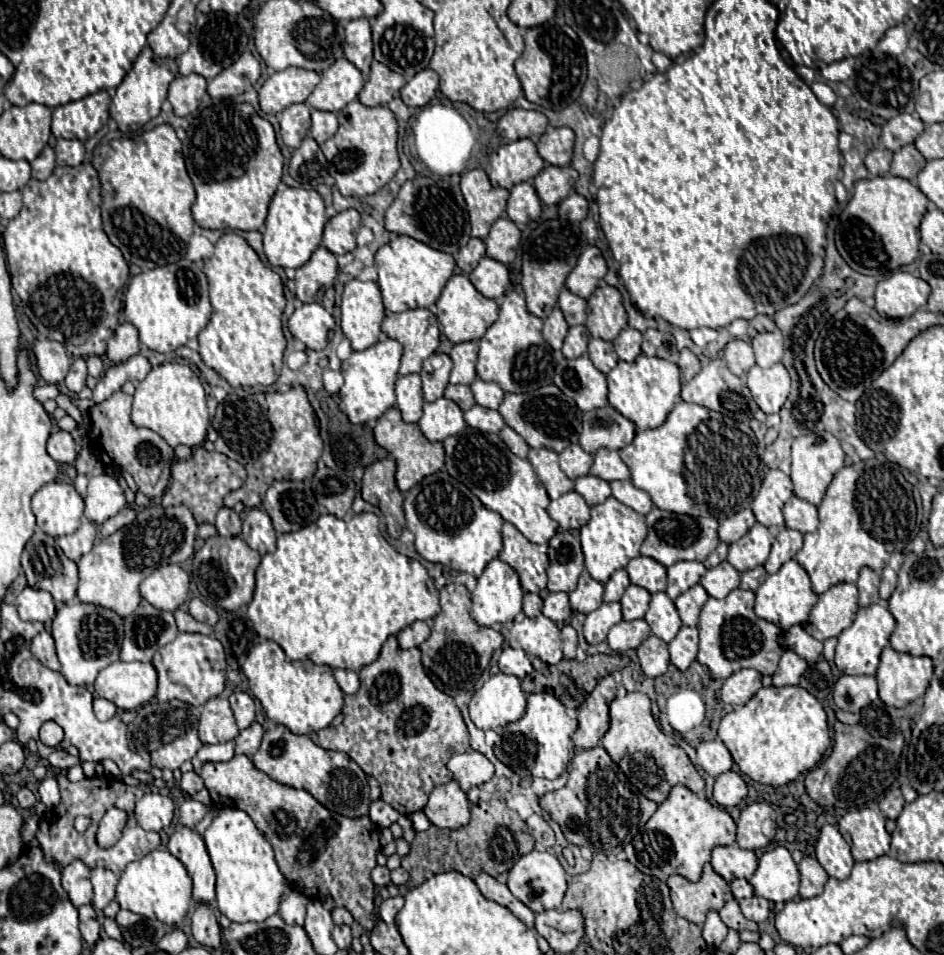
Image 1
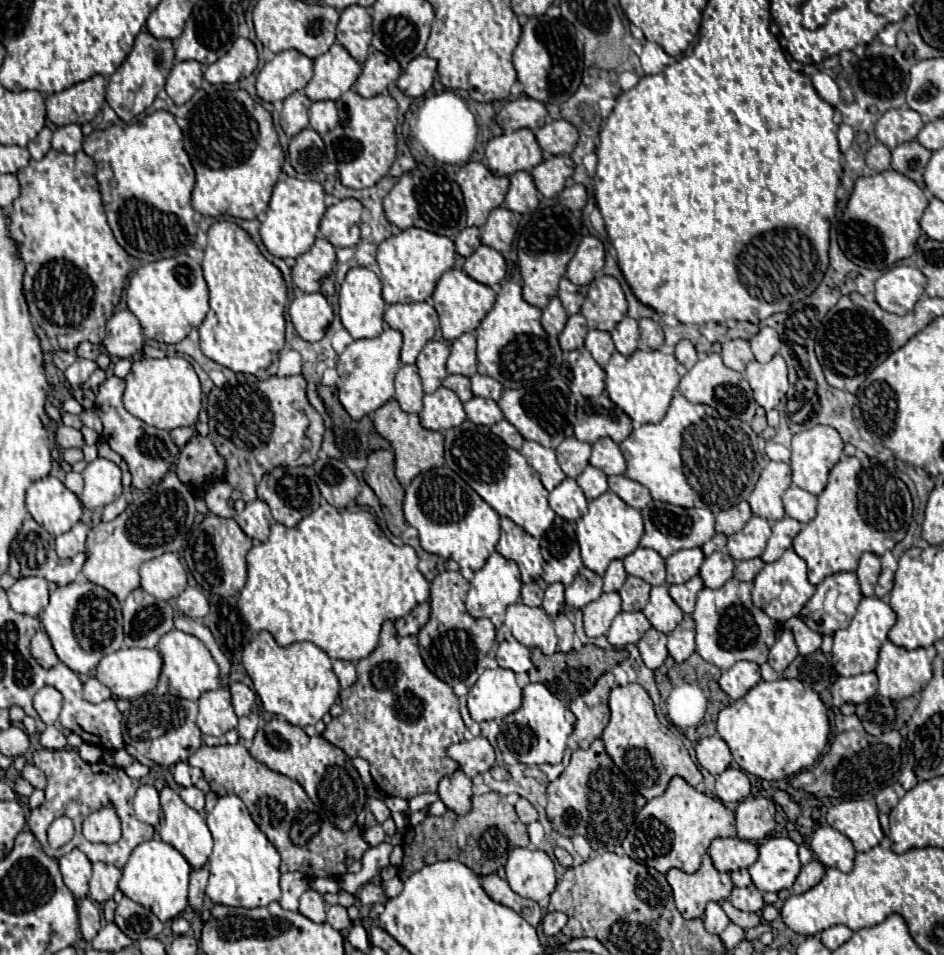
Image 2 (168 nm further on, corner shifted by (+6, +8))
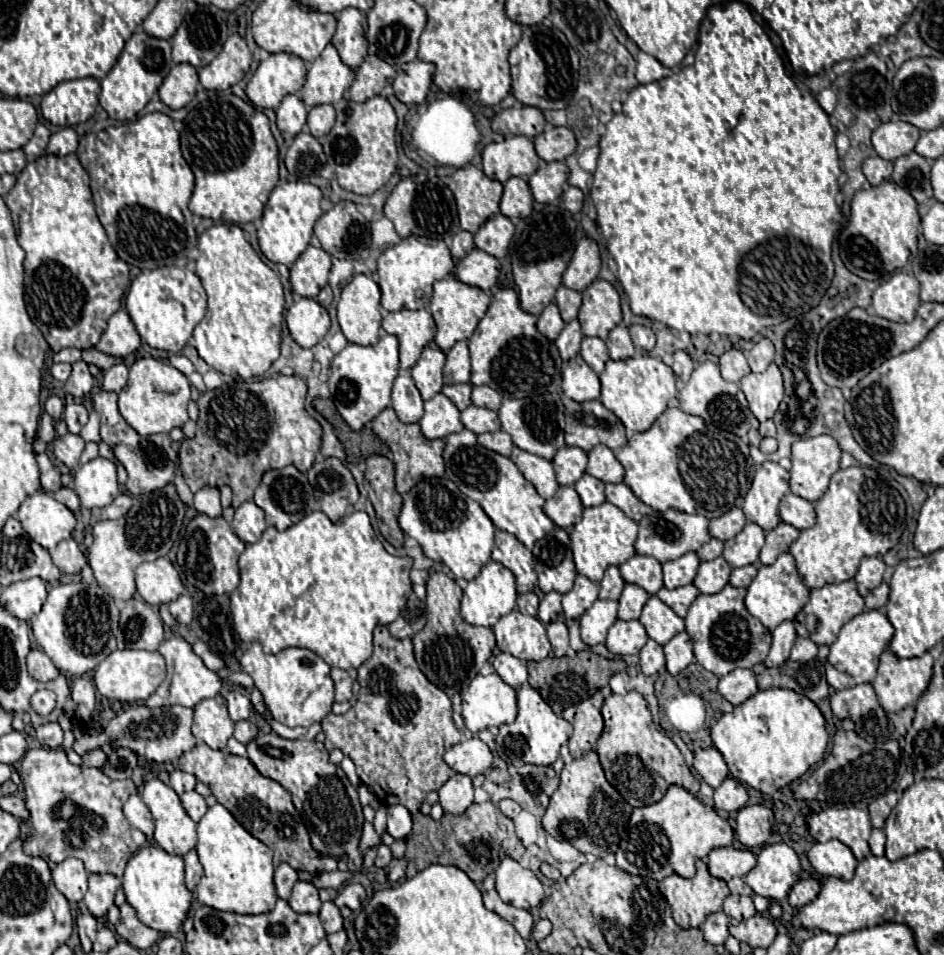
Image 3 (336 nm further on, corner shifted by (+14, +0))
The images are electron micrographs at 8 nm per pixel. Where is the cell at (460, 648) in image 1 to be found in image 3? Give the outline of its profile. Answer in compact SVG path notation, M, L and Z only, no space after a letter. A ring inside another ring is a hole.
M437 571L427 581L427 623L425 627L413 637L415 645L415 659L423 675L445 691L449 697L467 689L467 685L475 679L479 669L489 661L495 649L495 635L489 627L475 627L461 619L459 615L459 601L463 593L459 585L447 577L445 573Z

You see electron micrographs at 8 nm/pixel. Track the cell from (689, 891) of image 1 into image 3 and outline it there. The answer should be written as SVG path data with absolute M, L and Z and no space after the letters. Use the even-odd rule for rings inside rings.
M701 859L697 861L697 875L693 879L685 879L685 877L679 877L679 875L669 875L669 877L665 877L661 881L661 889L663 889L663 895L665 895L667 903L673 909L673 919L683 929L699 927L707 919L707 915L711 915L711 913L721 909L723 899L729 895L727 883L717 879L717 877L713 877L707 871L707 865Z

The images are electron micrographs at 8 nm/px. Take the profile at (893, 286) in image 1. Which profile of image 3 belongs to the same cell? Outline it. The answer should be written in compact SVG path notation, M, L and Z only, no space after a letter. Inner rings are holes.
M893 273L873 291L875 313L889 321L911 321L917 313L919 303L919 283L909 273Z

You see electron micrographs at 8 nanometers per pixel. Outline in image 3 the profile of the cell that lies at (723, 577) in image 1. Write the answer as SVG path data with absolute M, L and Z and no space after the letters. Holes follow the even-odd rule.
M717 557L713 561L705 561L699 565L693 585L705 595L713 595L719 593L729 583L729 575L731 565L723 557Z

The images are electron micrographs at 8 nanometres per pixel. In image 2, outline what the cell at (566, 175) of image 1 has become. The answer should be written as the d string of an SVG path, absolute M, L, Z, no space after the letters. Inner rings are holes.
M549 155L539 163L533 171L531 177L535 181L535 187L543 197L555 197L563 191L565 179L573 175L573 163L567 157L561 155Z

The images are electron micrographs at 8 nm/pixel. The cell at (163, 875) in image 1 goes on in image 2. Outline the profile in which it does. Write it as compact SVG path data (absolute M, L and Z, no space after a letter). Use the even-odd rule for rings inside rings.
M151 839L133 849L127 865L121 869L119 891L131 901L153 911L161 921L175 919L187 907L187 885L191 867L187 859L169 843Z

